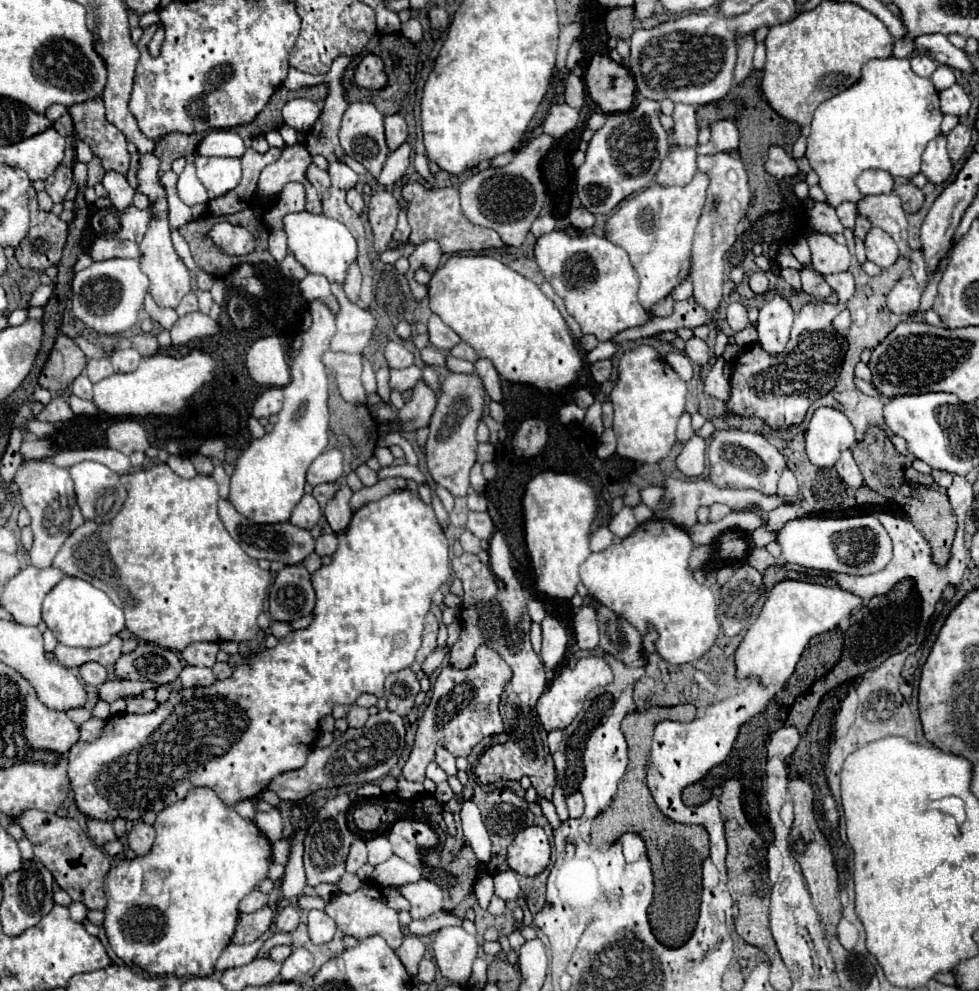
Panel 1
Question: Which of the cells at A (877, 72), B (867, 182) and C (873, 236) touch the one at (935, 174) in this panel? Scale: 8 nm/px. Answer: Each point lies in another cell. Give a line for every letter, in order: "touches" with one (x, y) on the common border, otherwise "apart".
A: touches (924, 149)
B: apart
C: apart

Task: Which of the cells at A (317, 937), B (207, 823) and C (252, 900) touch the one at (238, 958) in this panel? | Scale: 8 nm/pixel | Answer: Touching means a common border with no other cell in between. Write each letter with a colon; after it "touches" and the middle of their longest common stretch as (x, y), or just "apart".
A: apart
B: touches (218, 957)
C: apart

